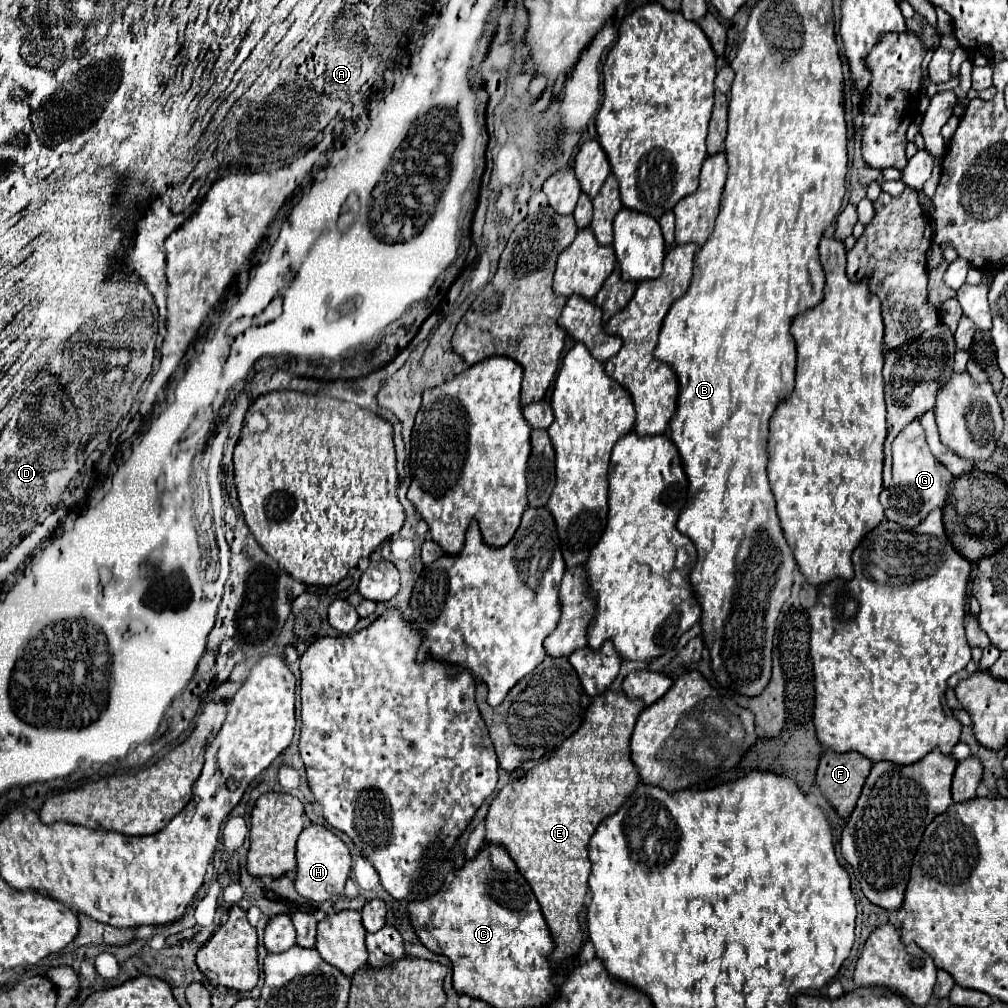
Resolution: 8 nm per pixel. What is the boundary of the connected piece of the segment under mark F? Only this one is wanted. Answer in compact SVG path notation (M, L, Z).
M827 751L817 769L817 787L823 797L835 807L839 817L849 819L863 783L871 771L871 761L859 753L833 753Z

